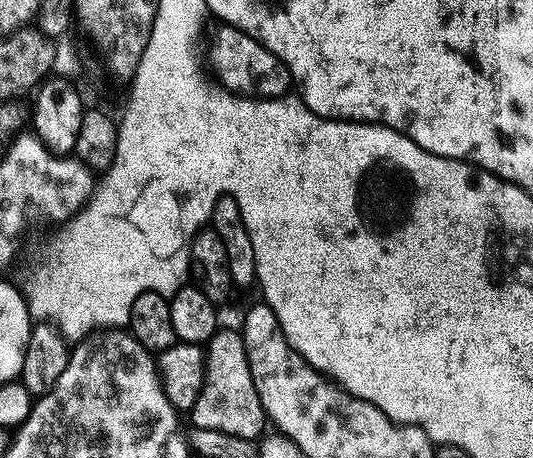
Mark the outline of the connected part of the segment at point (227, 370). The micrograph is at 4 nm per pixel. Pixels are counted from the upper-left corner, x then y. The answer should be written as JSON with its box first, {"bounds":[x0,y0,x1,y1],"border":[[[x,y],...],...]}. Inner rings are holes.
{"bounds":[188,329,267,441],"border":[[[219,329],[214,332],[209,343],[205,344],[204,382],[198,390],[194,408],[188,412],[188,419],[191,419],[189,422],[193,426],[200,429],[219,430],[220,433],[232,434],[251,441],[257,440],[267,430],[266,410],[260,405],[244,341],[237,330]]]}

